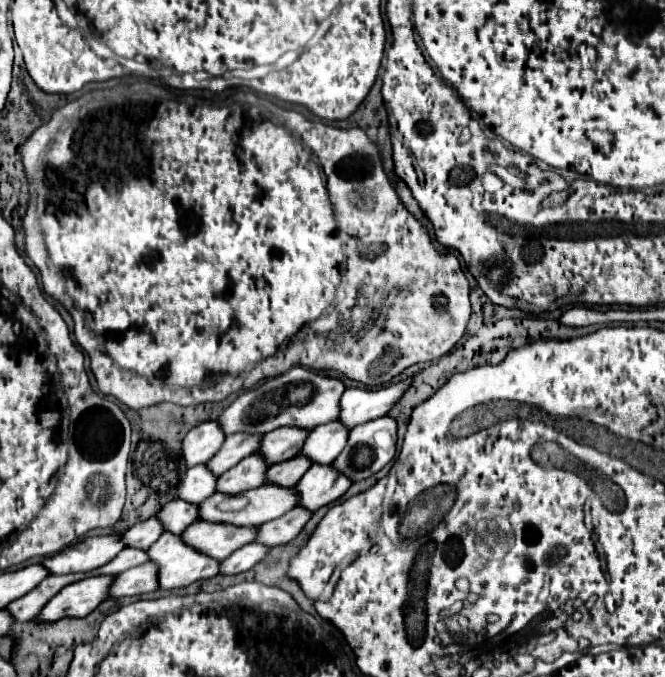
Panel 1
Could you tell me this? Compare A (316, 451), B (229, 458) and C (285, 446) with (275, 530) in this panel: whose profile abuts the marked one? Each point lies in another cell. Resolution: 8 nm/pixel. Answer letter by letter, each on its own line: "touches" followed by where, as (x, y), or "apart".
A: apart
B: apart
C: apart

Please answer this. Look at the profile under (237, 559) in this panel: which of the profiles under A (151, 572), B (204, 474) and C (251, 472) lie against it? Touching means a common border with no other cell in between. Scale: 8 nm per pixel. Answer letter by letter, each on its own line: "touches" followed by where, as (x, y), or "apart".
A: apart
B: apart
C: apart

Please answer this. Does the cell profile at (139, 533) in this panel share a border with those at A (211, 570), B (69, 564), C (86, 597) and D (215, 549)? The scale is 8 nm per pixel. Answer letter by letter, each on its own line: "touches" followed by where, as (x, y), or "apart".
A: touches (156, 540)
B: touches (123, 541)
C: apart
D: apart

